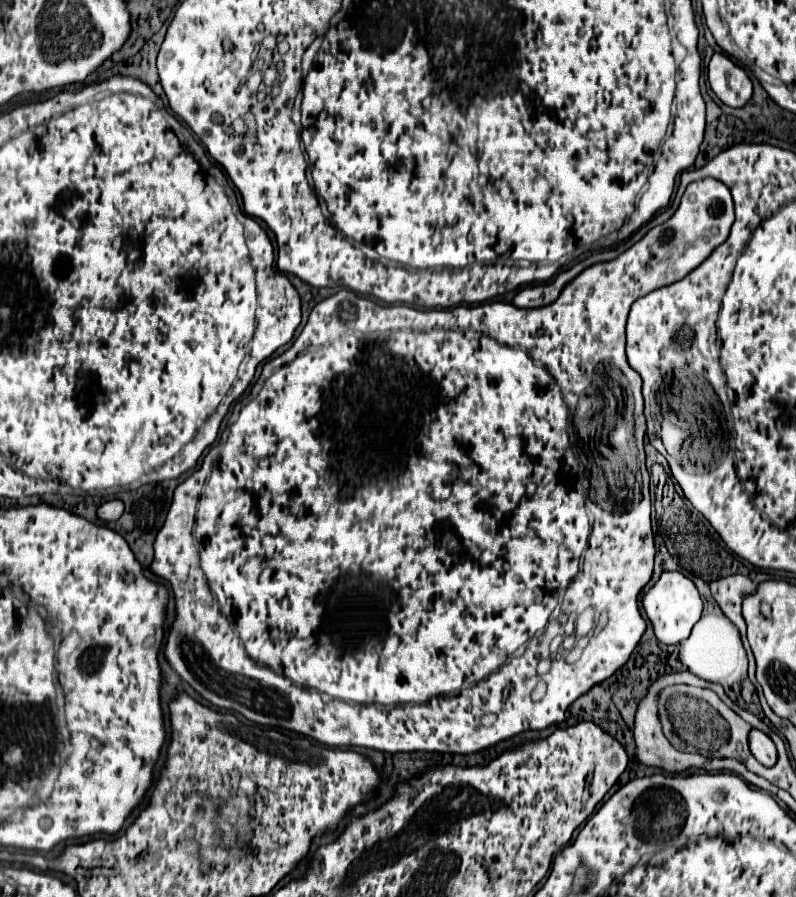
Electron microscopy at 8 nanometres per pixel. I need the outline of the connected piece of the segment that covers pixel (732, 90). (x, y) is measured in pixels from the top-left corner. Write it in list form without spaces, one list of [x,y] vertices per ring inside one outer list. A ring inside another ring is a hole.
[[[716,52],[712,56],[708,80],[714,94],[730,108],[742,108],[752,98],[752,80],[726,54]]]

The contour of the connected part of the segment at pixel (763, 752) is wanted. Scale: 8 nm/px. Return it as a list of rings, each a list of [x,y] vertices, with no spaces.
[[[756,728],[750,732],[750,750],[752,750],[754,758],[766,768],[772,768],[778,760],[778,752],[776,752],[774,742],[764,732],[760,732]]]

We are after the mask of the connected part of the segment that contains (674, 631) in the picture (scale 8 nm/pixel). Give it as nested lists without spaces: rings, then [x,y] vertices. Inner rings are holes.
[[[664,572],[660,580],[644,594],[644,610],[654,626],[654,634],[662,644],[678,644],[690,636],[690,630],[702,616],[702,598],[690,578],[682,572]]]

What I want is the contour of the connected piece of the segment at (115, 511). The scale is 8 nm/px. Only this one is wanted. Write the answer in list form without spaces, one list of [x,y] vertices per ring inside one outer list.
[[[110,500],[98,508],[98,520],[100,522],[114,522],[122,516],[122,512],[124,512],[124,504],[120,500]]]

